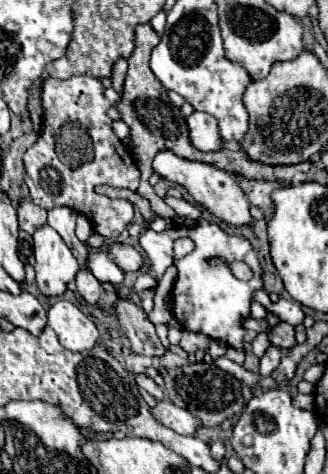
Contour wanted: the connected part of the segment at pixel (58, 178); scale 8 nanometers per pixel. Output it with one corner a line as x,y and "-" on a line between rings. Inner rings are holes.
89,75
69,77
65,81
43,81
43,129
25,155
25,183
31,199
43,207
71,207
93,221
97,233
105,239
117,239
127,223
133,221
133,205
125,199
97,195
97,185
127,187
137,191
141,175
131,151
117,139
111,129
107,109
111,103
103,97
103,85

